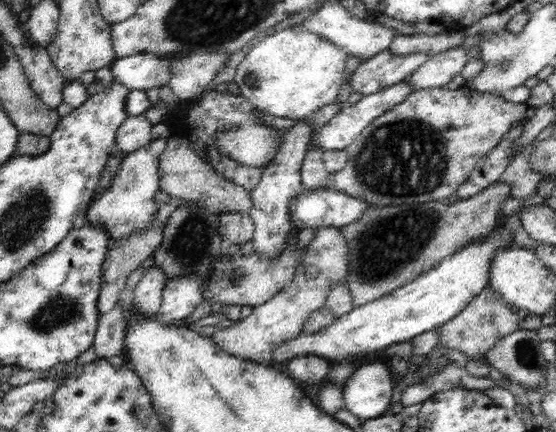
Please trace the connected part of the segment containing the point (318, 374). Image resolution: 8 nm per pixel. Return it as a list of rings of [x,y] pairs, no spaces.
[[[318,355],[297,356],[285,362],[290,377],[296,382],[307,382],[310,389],[327,382],[330,366]]]

